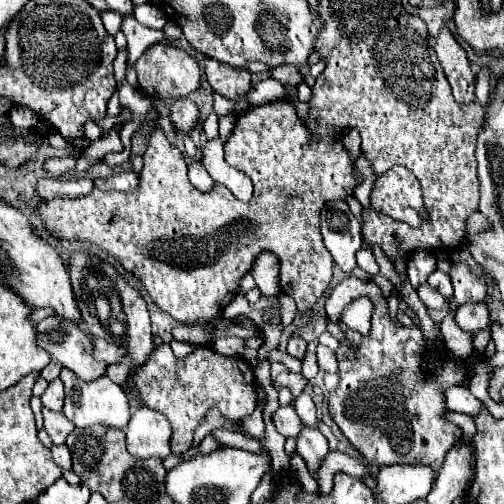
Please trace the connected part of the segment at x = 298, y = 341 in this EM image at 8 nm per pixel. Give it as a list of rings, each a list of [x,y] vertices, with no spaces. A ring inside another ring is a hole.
[[[297,334],[291,337],[288,341],[287,352],[295,358],[303,358],[305,356],[305,348],[307,348],[307,342],[303,338],[299,338]]]

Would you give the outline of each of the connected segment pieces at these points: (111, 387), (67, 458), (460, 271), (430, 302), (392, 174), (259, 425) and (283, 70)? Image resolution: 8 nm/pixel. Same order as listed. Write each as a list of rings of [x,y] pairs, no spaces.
[[[61,368],[59,378],[65,384],[63,414],[77,428],[87,428],[87,426],[93,426],[93,424],[105,424],[105,426],[113,426],[113,428],[125,428],[127,426],[129,416],[131,416],[127,394],[125,394],[125,390],[119,384],[109,380],[105,374],[99,376],[95,382],[85,382],[77,374],[71,374],[71,370]]]
[[[65,444],[63,446],[53,446],[51,452],[53,452],[53,460],[59,464],[59,468],[71,470],[71,454],[69,454],[69,448]]]
[[[459,262],[459,264],[451,264],[451,272],[449,272],[451,280],[453,280],[453,288],[455,288],[455,302],[457,306],[465,304],[465,302],[481,302],[487,296],[487,284],[471,272],[467,262]]]
[[[425,282],[425,284],[421,284],[419,288],[417,288],[417,294],[419,294],[419,298],[421,298],[421,302],[427,306],[427,308],[433,308],[433,310],[439,310],[439,308],[443,308],[445,306],[445,298],[437,292],[437,290],[431,290],[431,286]]]
[[[393,166],[381,176],[381,184],[375,184],[375,190],[371,190],[371,206],[409,226],[421,226],[419,212],[425,210],[419,182],[401,166]]]
[[[257,406],[255,410],[253,410],[253,414],[249,414],[249,416],[245,416],[243,420],[241,420],[241,426],[253,436],[253,438],[261,438],[263,436],[263,430],[265,430],[265,424],[263,424],[263,412],[261,412],[261,408]]]
[[[283,64],[273,68],[269,74],[271,74],[271,78],[279,80],[281,84],[288,84],[295,89],[305,80],[303,74],[294,65]]]

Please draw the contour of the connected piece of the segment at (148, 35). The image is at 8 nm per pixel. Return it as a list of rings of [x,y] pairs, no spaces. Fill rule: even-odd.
[[[133,14],[123,16],[121,32],[123,32],[125,38],[127,38],[127,52],[129,52],[129,64],[131,64],[131,66],[135,66],[137,58],[139,58],[139,56],[143,54],[143,50],[147,50],[153,42],[161,42],[161,40],[167,38],[163,30],[153,30],[153,28],[147,28],[147,26],[139,24]]]

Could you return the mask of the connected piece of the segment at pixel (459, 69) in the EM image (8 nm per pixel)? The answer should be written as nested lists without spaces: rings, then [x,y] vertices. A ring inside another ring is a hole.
[[[441,28],[441,32],[437,34],[435,52],[437,52],[437,58],[443,66],[443,72],[451,84],[455,100],[459,104],[473,102],[475,74],[471,72],[465,50],[459,46],[459,42],[453,38],[453,34],[447,28]]]

